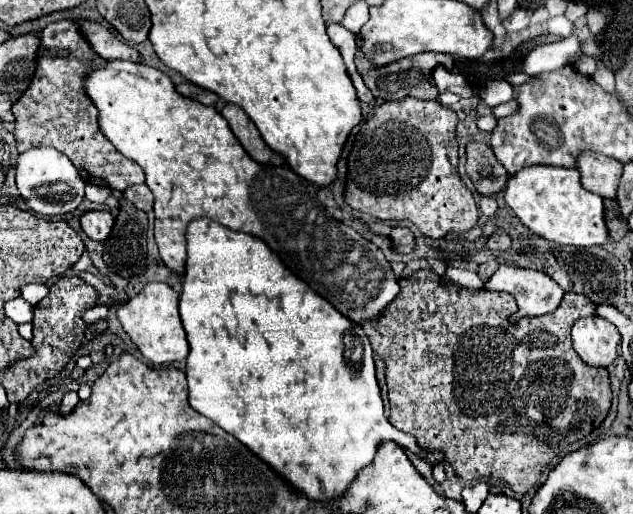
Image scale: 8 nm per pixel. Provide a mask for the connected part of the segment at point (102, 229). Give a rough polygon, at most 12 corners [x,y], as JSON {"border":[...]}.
{"border":[[88,211],[80,225],[92,241],[104,243],[114,227],[108,211]]}

